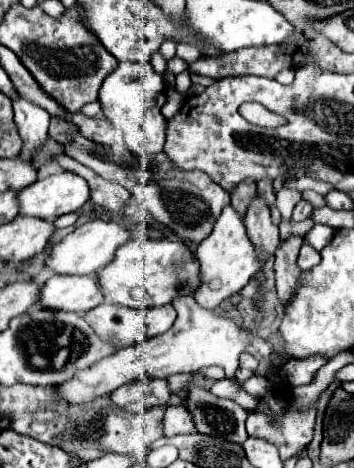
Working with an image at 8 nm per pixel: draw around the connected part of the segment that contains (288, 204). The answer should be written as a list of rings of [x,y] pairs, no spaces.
[[[282,187],[282,189],[276,193],[276,205],[278,205],[278,209],[280,209],[280,213],[282,213],[284,219],[290,219],[292,209],[294,209],[294,205],[296,205],[300,199],[302,199],[302,193],[296,191],[296,189],[286,189],[286,187]]]

